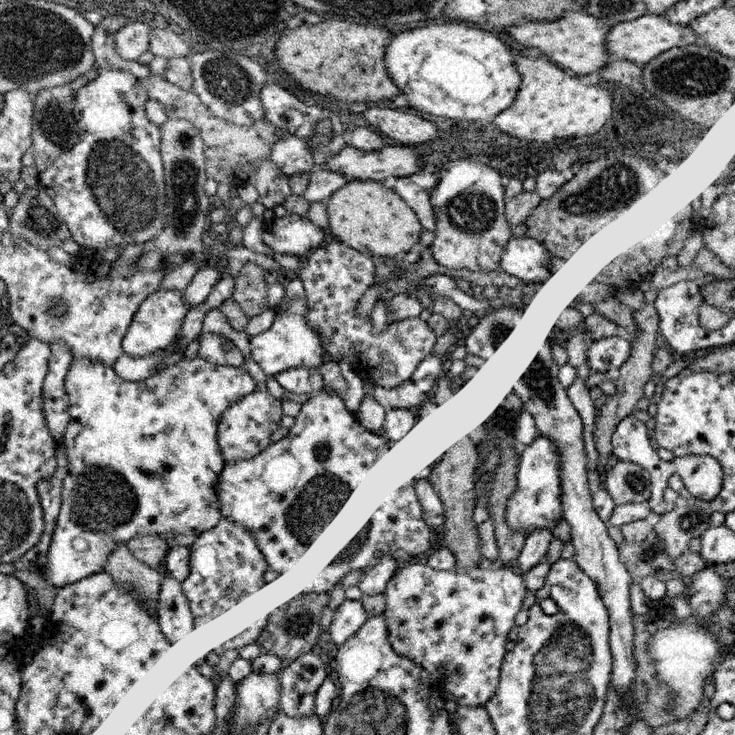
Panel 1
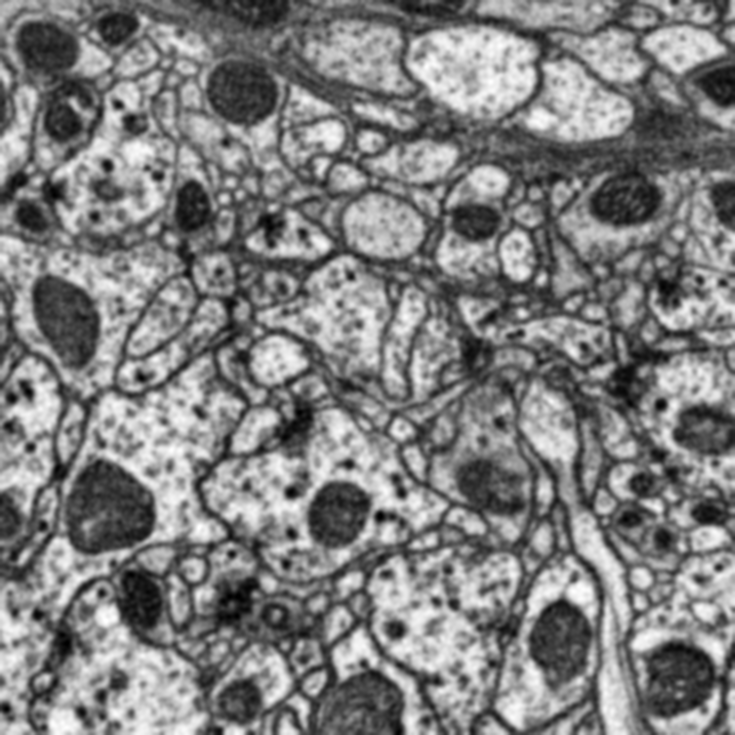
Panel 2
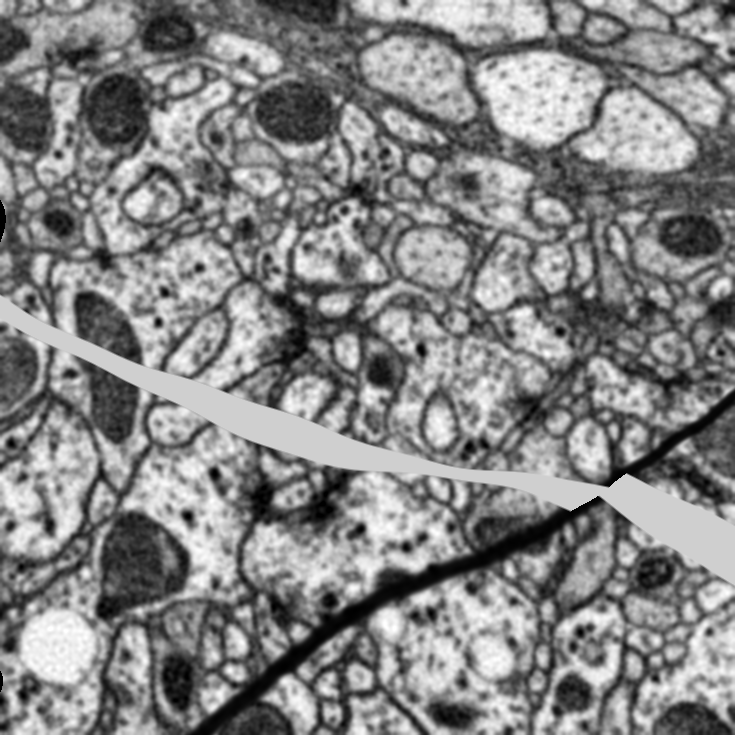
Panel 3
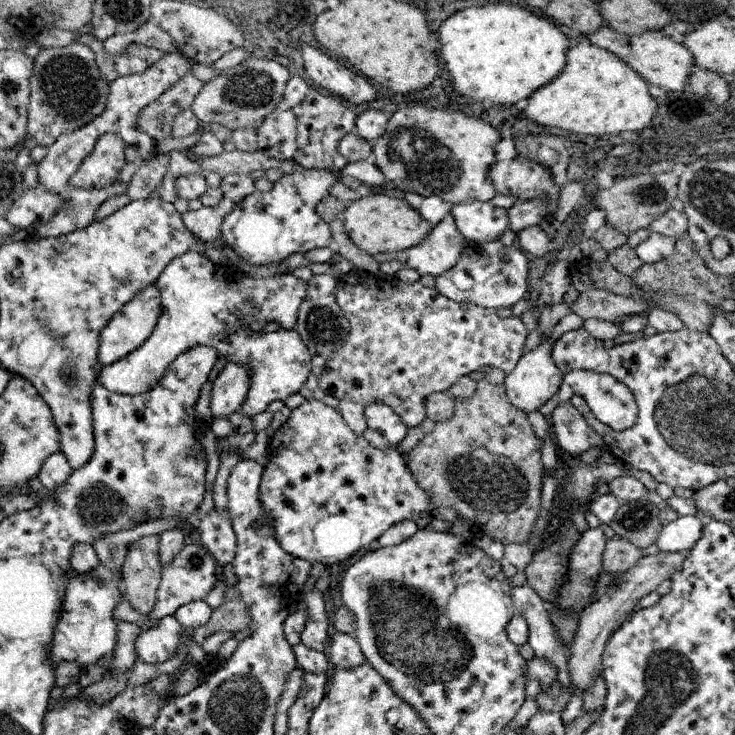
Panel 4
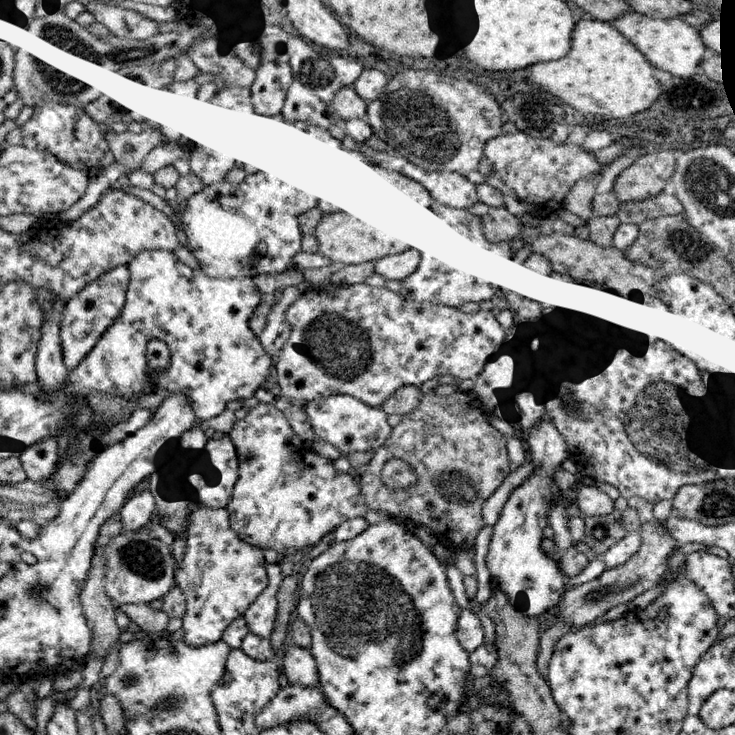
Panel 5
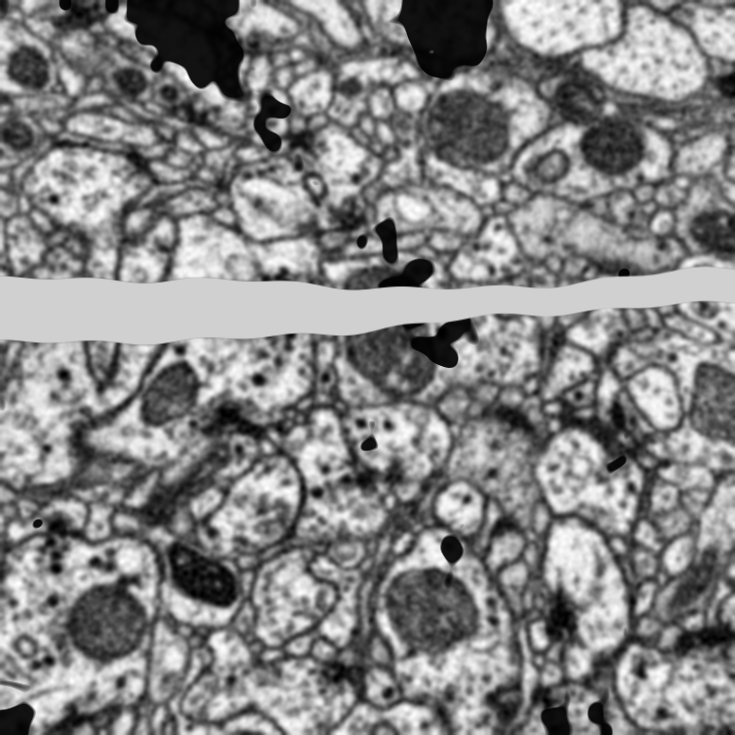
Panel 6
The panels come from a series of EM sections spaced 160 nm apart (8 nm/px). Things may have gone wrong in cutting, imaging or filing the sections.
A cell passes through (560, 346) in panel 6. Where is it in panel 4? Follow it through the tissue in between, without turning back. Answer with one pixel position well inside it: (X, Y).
(536, 379)

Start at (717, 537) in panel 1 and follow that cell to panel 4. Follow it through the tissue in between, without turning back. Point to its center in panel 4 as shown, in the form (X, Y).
(680, 537)

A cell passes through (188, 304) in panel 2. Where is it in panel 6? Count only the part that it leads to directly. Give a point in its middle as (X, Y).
(37, 440)

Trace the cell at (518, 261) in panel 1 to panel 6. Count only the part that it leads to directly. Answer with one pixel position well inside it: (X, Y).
(486, 190)

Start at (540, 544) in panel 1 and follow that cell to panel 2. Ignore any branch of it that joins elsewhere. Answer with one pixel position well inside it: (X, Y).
(545, 498)

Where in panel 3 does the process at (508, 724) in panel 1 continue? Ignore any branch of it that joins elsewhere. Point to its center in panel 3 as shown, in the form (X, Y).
(570, 714)

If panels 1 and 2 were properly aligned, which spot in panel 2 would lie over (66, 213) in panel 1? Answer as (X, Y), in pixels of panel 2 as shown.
(75, 223)

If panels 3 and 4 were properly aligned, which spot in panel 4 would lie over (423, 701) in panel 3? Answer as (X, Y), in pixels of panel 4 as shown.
(403, 658)

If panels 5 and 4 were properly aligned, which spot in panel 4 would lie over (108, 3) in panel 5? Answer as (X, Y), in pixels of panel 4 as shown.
(117, 38)

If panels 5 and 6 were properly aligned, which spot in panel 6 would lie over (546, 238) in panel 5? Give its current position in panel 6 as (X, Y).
(589, 235)

